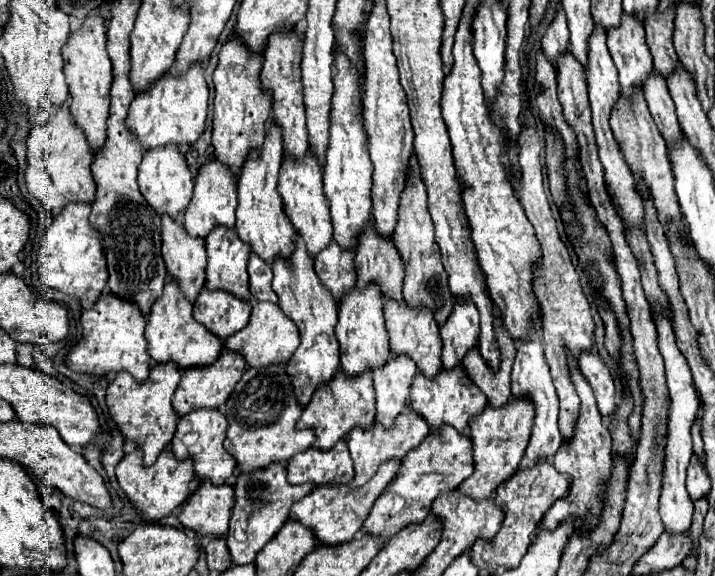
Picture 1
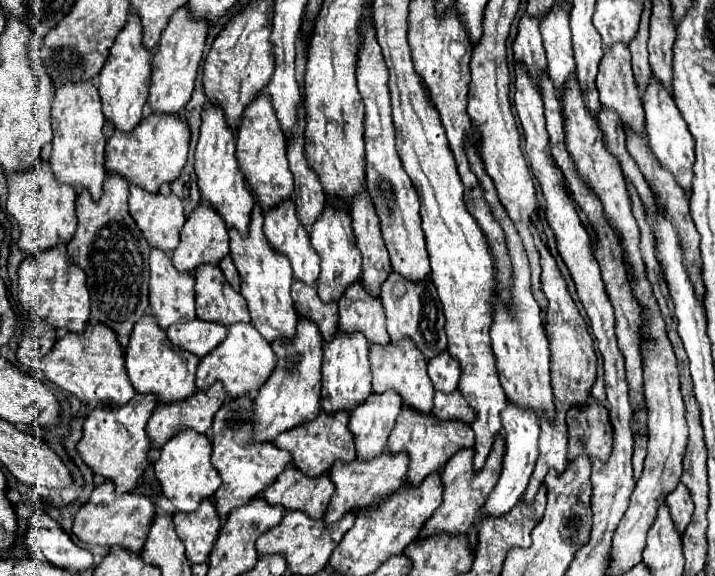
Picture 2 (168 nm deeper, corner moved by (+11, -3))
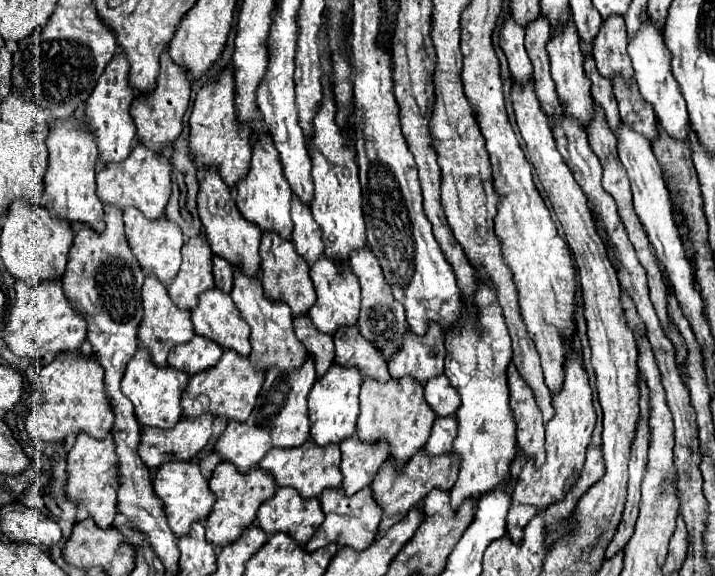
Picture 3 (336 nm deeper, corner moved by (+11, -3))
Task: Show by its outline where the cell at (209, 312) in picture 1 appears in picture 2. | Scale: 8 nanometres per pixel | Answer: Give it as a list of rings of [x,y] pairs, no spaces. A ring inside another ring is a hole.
[[[193,319],[191,323],[177,323],[167,329],[167,339],[173,343],[173,347],[189,351],[199,359],[213,351],[225,337],[227,327],[201,319]]]

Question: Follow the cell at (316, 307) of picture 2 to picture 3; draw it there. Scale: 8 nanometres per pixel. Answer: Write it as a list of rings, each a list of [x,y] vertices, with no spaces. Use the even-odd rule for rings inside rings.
[[[309,311],[305,315],[295,317],[293,327],[295,327],[297,337],[301,339],[301,343],[305,343],[309,355],[313,355],[313,359],[315,359],[317,377],[325,375],[325,371],[329,369],[329,363],[333,363],[333,359],[335,359],[333,335],[317,331],[317,327],[313,325],[313,321],[309,317]]]

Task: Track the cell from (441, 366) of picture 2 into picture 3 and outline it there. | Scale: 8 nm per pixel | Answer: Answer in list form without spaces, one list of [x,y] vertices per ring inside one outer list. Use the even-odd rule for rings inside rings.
[[[443,373],[437,377],[431,377],[425,383],[425,399],[437,415],[455,415],[457,413],[459,395]]]

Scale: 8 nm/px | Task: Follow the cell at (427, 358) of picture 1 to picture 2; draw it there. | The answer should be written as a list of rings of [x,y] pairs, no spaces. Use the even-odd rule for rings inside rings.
[[[405,339],[397,345],[389,343],[387,347],[379,347],[379,345],[371,345],[371,353],[369,353],[369,361],[371,361],[371,393],[385,393],[385,391],[395,391],[401,397],[403,407],[421,411],[421,413],[431,413],[433,409],[433,385],[431,379],[427,377],[427,361],[421,355],[421,351],[417,351],[415,343]]]

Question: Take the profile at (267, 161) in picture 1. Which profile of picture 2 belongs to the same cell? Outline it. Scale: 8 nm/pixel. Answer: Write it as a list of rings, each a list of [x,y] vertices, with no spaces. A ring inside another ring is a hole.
[[[255,203],[251,213],[251,225],[249,235],[241,237],[237,231],[229,231],[231,237],[231,257],[233,263],[241,275],[241,295],[245,297],[249,311],[251,311],[251,323],[257,327],[257,331],[273,343],[275,339],[293,339],[295,327],[297,327],[297,313],[291,299],[291,283],[293,273],[287,257],[273,251],[263,235],[263,213],[259,203]]]

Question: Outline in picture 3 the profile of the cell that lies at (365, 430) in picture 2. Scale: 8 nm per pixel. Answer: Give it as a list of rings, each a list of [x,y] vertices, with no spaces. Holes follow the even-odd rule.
[[[357,435],[341,441],[341,473],[347,495],[353,495],[355,491],[367,487],[381,463],[389,455],[389,443],[387,441],[373,441],[363,443]]]

